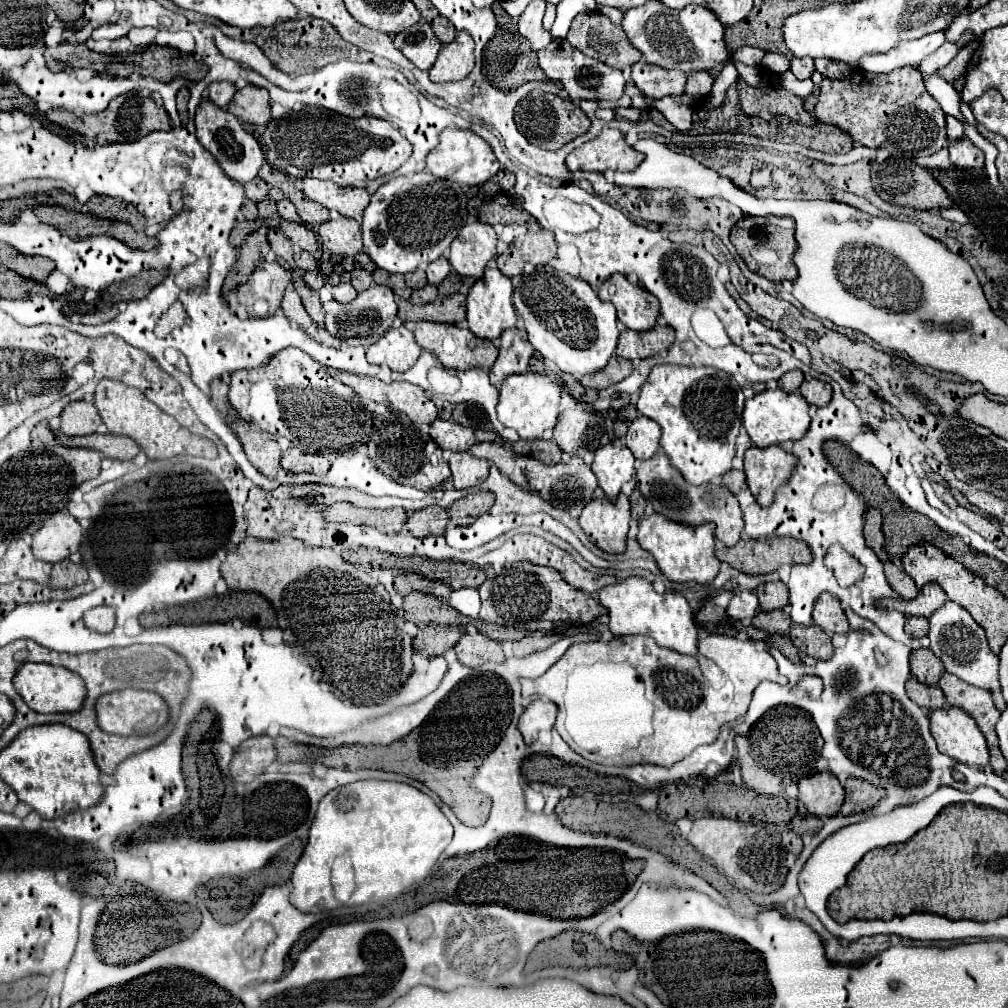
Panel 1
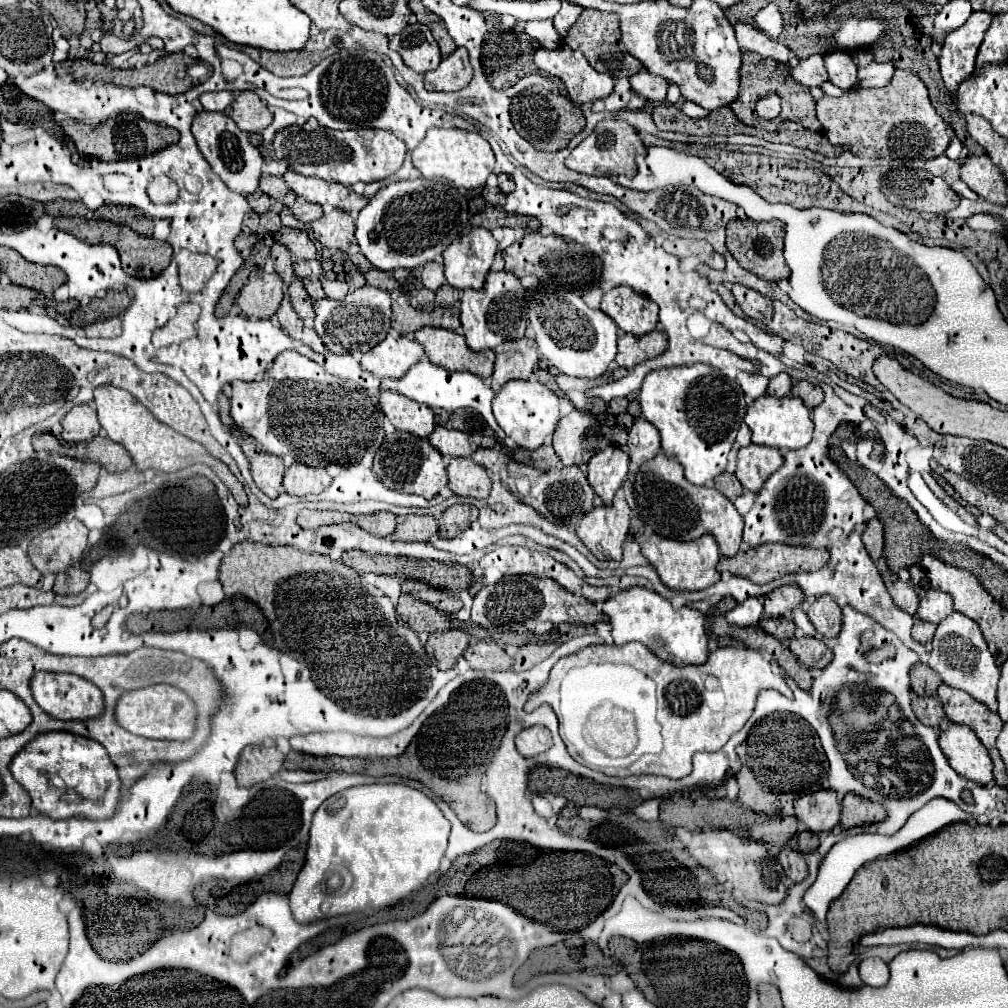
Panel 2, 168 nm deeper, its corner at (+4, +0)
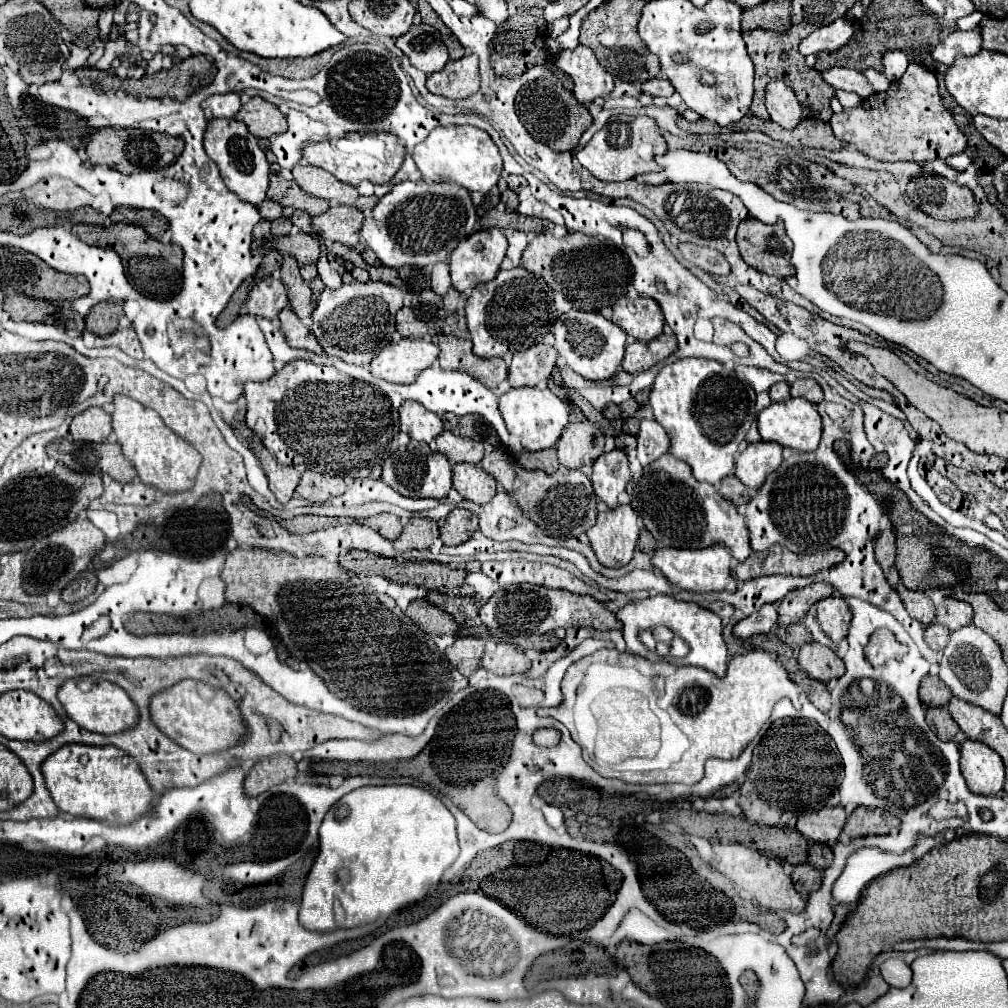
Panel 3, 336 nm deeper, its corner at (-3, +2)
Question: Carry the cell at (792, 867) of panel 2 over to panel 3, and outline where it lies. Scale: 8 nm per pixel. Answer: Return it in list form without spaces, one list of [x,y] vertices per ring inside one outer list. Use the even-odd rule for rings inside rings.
[[[797,865],[791,873],[793,877],[793,885],[797,889],[797,893],[801,893],[803,897],[807,897],[809,893],[817,891],[821,887],[821,871],[817,871],[813,865]]]

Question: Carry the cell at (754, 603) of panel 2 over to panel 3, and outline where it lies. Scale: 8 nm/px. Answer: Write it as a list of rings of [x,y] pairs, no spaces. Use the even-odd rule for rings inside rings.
[[[763,605],[763,609],[753,613],[751,617],[741,619],[733,627],[733,635],[741,639],[747,639],[753,635],[765,635],[771,631],[775,623],[777,623],[777,605]]]

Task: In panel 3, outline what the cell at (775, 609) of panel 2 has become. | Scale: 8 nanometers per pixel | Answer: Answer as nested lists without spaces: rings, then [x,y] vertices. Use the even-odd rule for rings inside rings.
[[[821,581],[821,583],[813,583],[805,589],[799,589],[795,593],[789,593],[777,607],[779,607],[779,625],[791,625],[791,623],[799,623],[811,605],[815,605],[821,599],[827,599],[835,595],[833,585]]]

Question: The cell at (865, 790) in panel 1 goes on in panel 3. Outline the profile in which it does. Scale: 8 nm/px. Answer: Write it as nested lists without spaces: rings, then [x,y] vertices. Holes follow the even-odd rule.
[[[859,807],[851,813],[845,825],[845,833],[851,839],[890,833],[892,828],[898,828],[900,820],[883,809],[865,809]]]

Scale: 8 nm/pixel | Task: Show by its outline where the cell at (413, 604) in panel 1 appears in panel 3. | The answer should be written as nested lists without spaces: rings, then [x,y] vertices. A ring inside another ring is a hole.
[[[415,599],[407,611],[405,611],[417,625],[421,625],[429,635],[457,635],[459,631],[459,625],[455,623],[455,619],[445,613],[443,609],[427,603],[427,601],[421,601],[421,599]]]

